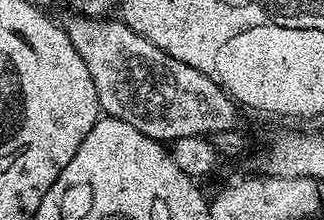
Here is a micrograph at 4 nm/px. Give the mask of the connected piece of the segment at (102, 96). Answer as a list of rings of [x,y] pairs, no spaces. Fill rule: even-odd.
[[[71,16],[63,27],[71,46],[79,50],[79,58],[91,70],[91,82],[95,82],[95,94],[104,115],[127,122],[139,134],[162,142],[188,136],[208,138],[215,131],[231,131],[240,125],[241,116],[233,97],[207,73],[171,58],[150,40],[135,34],[120,18]]]

